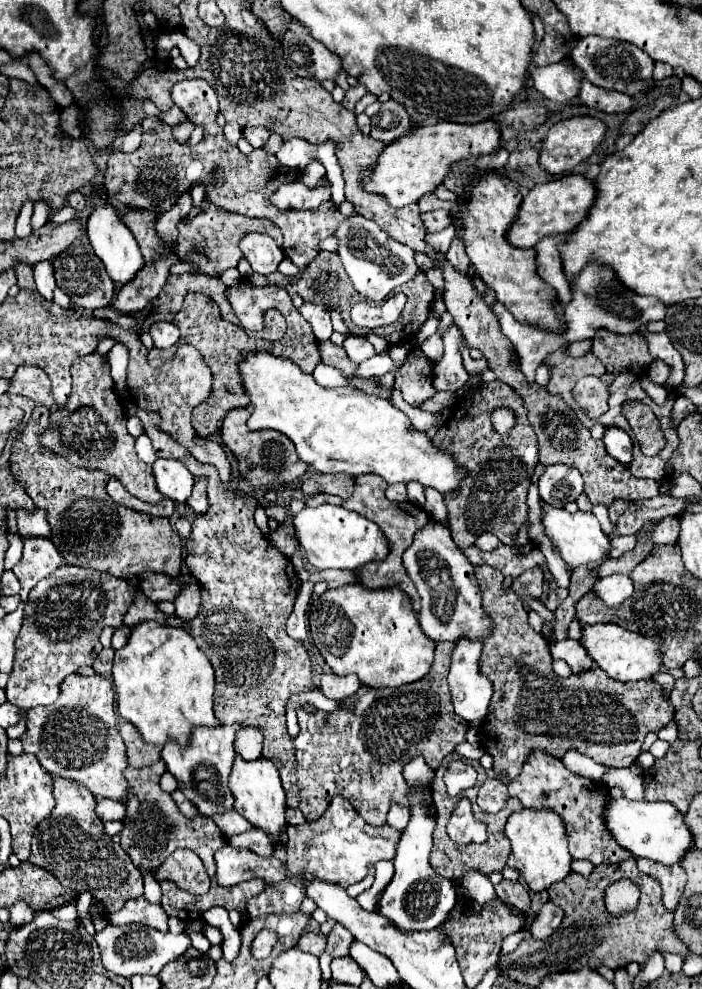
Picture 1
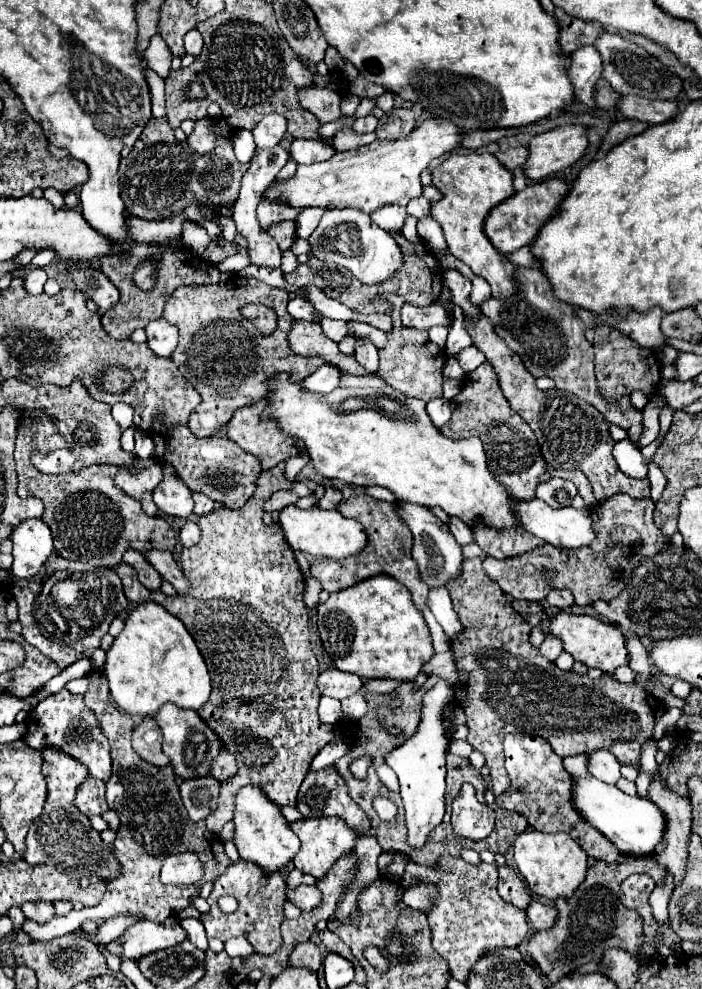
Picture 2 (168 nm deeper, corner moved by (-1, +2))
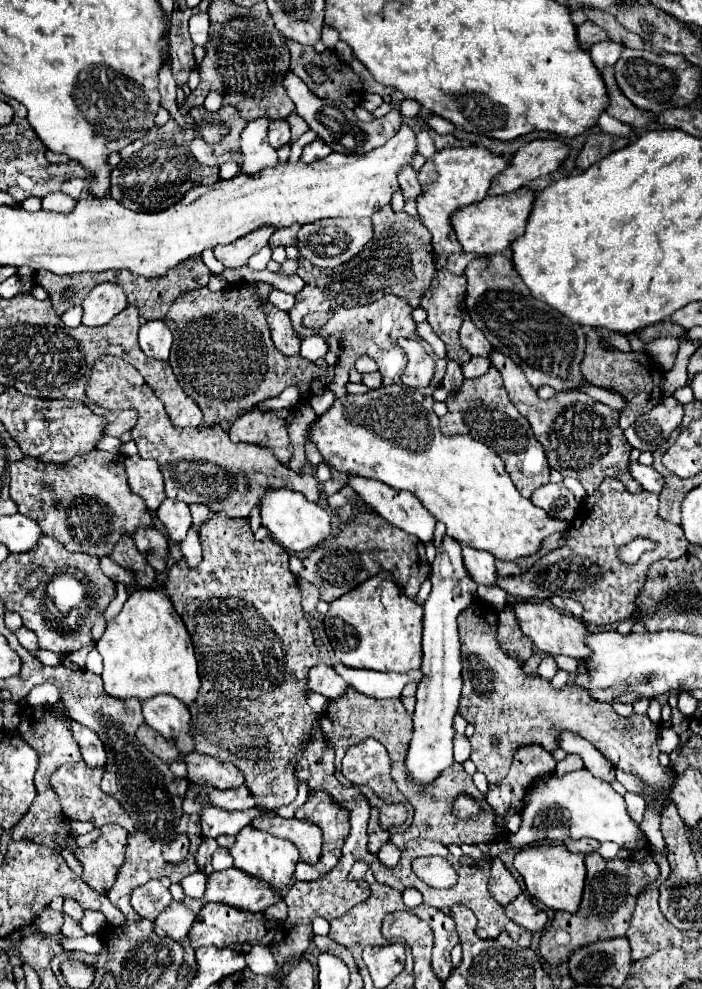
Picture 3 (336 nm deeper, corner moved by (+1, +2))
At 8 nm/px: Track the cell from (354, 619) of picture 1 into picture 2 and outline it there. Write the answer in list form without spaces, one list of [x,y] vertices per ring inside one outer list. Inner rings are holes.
[[[387,574],[373,576],[363,580],[343,592],[335,592],[329,596],[327,602],[319,604],[317,612],[317,626],[321,632],[321,640],[325,650],[329,652],[335,666],[343,672],[353,672],[361,678],[393,678],[393,680],[415,680],[421,666],[435,654],[429,628],[423,620],[421,610],[415,608],[411,594],[407,588]]]

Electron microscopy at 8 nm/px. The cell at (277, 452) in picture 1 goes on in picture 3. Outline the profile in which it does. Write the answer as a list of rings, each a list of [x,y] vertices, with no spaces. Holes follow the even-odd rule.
[[[257,406],[243,416],[239,416],[229,430],[233,442],[247,442],[265,446],[275,452],[281,464],[287,464],[293,456],[293,448],[289,444],[287,424],[293,418],[291,410],[277,412],[261,412]]]

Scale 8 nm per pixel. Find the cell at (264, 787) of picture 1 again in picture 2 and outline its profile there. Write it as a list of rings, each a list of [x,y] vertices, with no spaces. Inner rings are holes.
[[[255,786],[241,788],[237,798],[235,798],[235,846],[239,850],[241,860],[255,864],[261,868],[263,874],[273,874],[273,872],[283,872],[287,864],[295,858],[299,852],[299,838],[295,832],[291,832],[287,820],[281,816],[279,806],[271,804],[263,792]]]

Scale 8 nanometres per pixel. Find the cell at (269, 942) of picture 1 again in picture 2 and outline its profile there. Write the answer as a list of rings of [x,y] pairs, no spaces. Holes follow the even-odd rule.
[[[239,860],[239,864],[235,866],[229,866],[227,872],[221,874],[217,882],[213,884],[213,892],[207,898],[209,912],[201,914],[201,922],[207,930],[207,938],[219,938],[225,942],[229,938],[243,936],[249,940],[255,952],[259,954],[275,952],[281,944],[279,926],[285,918],[283,916],[283,904],[285,904],[283,888],[285,888],[285,882],[279,872],[275,872],[275,876],[259,876],[259,868],[251,868],[251,864],[243,864],[243,860]],[[221,896],[233,896],[239,902],[239,908],[233,914],[221,912],[217,904]]]

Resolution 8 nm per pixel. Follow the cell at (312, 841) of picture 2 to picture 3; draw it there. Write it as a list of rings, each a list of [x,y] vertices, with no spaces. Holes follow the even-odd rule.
[[[255,818],[253,826],[259,830],[265,830],[273,836],[281,836],[281,838],[289,838],[299,854],[301,860],[307,864],[317,864],[317,860],[321,858],[321,844],[323,844],[323,836],[321,836],[321,828],[317,828],[315,824],[311,824],[309,820],[297,820],[293,818]]]

